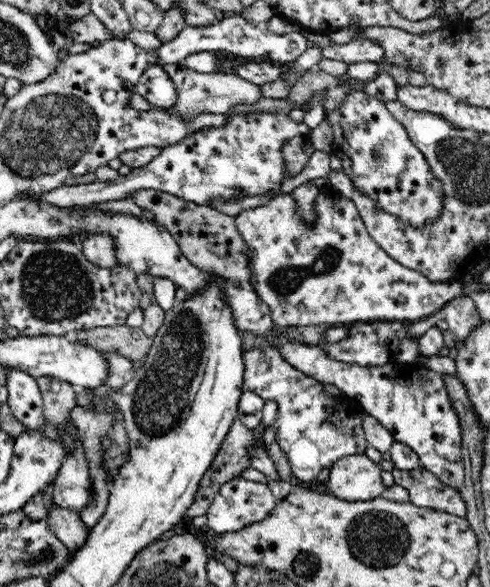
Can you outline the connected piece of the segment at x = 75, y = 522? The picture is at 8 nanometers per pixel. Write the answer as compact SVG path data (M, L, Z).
M52 502L45 519L50 531L63 544L66 544L71 552L83 546L90 529L83 524L79 513L63 509Z

